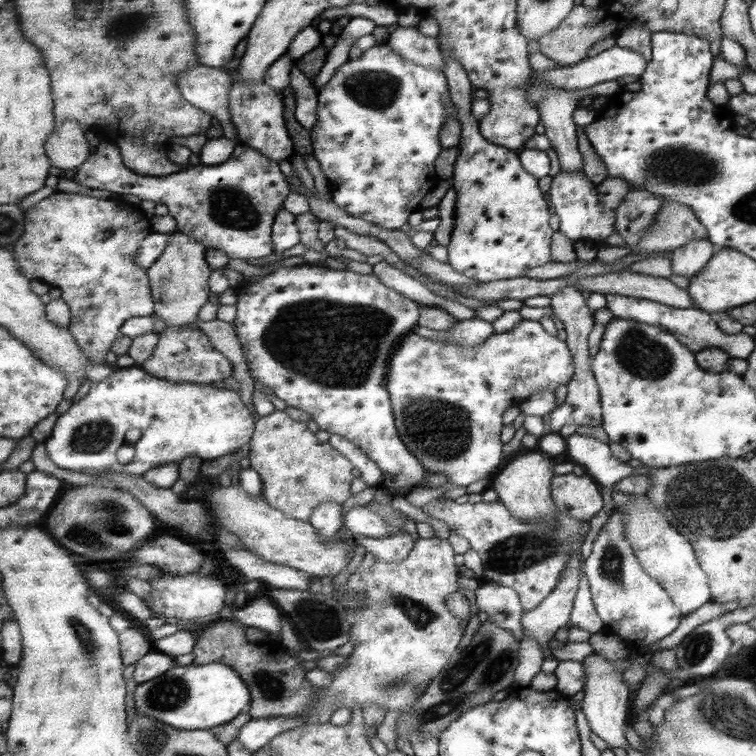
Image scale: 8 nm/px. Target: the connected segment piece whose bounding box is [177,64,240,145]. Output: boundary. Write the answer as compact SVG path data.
M199 64L181 72L177 84L190 104L216 118L223 128L223 135L236 145L240 144L237 129L230 121L229 104L233 81L226 71Z

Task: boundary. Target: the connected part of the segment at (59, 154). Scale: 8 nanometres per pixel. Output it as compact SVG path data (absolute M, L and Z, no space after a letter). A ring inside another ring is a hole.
M68 120L62 125L56 125L48 144L45 145L49 159L53 160L54 167L60 170L78 169L91 156L84 130L78 124L80 123Z

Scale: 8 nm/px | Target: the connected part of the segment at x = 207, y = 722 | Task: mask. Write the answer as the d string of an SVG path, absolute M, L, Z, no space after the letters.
M222 662L177 666L166 674L136 686L134 708L178 730L213 730L249 712L250 688L234 668Z

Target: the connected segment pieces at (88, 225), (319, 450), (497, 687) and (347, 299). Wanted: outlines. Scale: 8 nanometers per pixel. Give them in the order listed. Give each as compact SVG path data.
M57 191L25 211L25 233L16 242L13 257L22 274L62 290L61 299L71 310L68 328L81 349L98 365L107 364L106 354L122 335L120 327L126 320L152 316L155 312L156 301L147 269L134 262L142 241L153 232L150 219L141 207L120 198L102 200Z
M275 411L268 416L259 417L256 420L256 432L249 442L249 458L251 468L259 474L259 492L263 492L263 498L270 503L270 506L277 507L278 510L302 522L309 522L317 506L333 500L337 504L345 504L352 496L350 486L352 486L352 464L340 451L331 444L320 444L316 436L306 428L306 424L297 419L293 419L285 411Z
M489 621L482 623L480 629L472 636L470 645L458 656L454 656L454 661L450 661L450 665L430 682L413 706L409 718L404 721L404 718L400 717L397 720L398 740L408 740L412 744L409 734L414 731L428 733L439 739L442 731L467 710L486 704L497 692L512 687L519 663L520 644L510 631L498 628Z
M304 263L291 268L276 268L266 276L260 276L257 280L244 279L237 287L237 315L234 325L239 336L245 360L250 361L249 368L251 373L274 392L280 400L283 400L288 407L293 407L312 416L312 420L318 424L319 428L330 432L331 434L340 434L350 442L353 442L370 460L373 460L382 471L382 480L379 488L383 488L393 496L406 496L414 489L420 487L423 478L429 473L429 470L417 459L409 447L402 442L400 432L397 430L396 417L393 412L393 402L389 397L389 391L386 387L386 374L388 372L388 360L397 348L402 338L410 334L420 323L420 314L422 305L412 301L406 296L398 293L392 288L386 287L374 275L356 274L348 269L332 270L323 263Z

